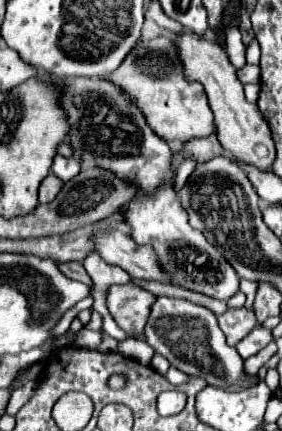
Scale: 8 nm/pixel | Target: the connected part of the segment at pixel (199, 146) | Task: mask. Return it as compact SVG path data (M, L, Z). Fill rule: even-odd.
M216 137L196 139L196 141L184 143L182 151L176 153L176 157L174 157L172 163L178 167L184 157L192 157L192 159L196 159L200 163L200 161L208 161L208 159L212 159L216 155L224 155L224 149L220 149L220 143L216 141Z

